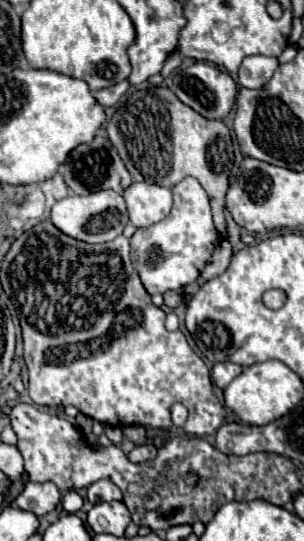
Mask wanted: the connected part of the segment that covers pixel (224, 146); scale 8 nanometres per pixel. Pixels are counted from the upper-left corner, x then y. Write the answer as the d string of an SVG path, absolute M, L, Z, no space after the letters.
M149 87L135 91L111 117L109 139L119 151L121 159L131 159L141 171L147 183L173 187L183 177L195 177L211 199L213 221L219 233L225 237L225 193L229 187L229 173L233 167L231 133L223 121L203 119L197 111L191 111L185 103L175 99L175 93L167 87Z

